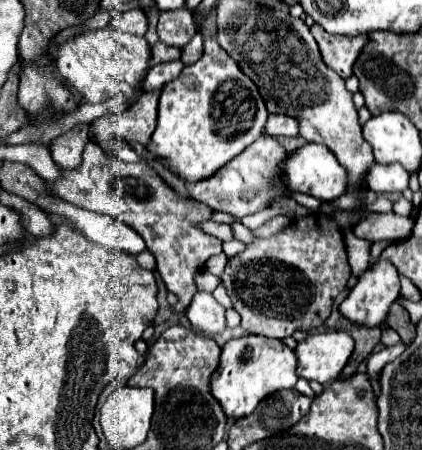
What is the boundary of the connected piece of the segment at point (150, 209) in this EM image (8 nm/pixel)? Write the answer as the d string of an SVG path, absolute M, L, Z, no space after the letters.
M93 141L85 145L81 167L75 171L63 171L63 179L49 185L59 197L73 205L93 209L95 213L107 213L133 227L143 237L147 249L155 255L157 271L167 291L179 297L177 311L185 311L193 297L195 273L205 267L209 257L223 251L223 241L201 229L201 223L209 221L215 213L209 205L191 197L181 197L147 163L123 163L107 157Z

